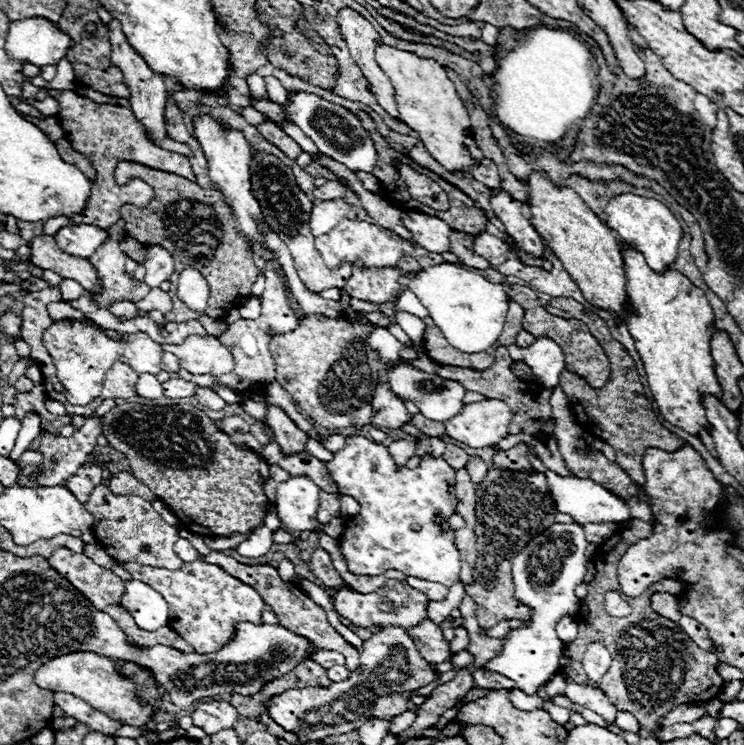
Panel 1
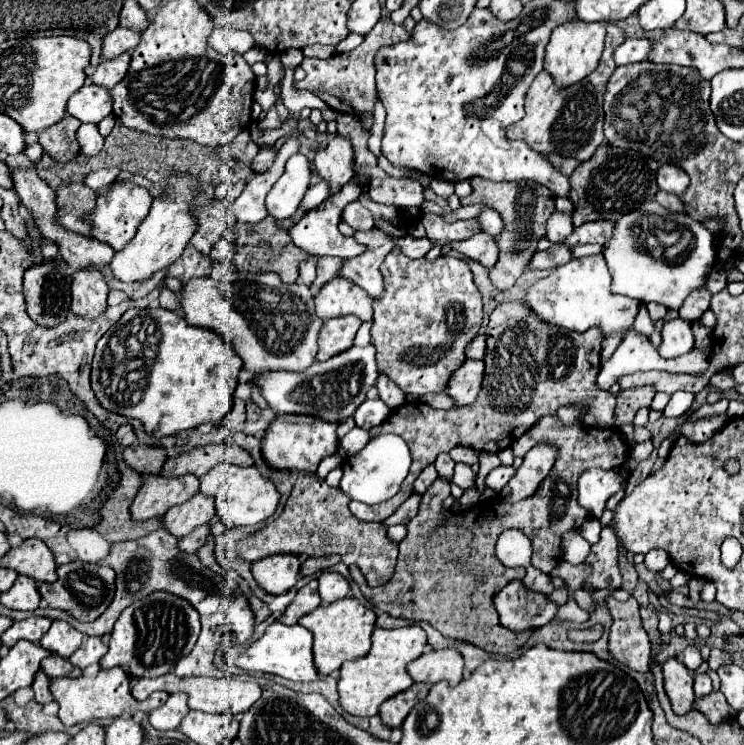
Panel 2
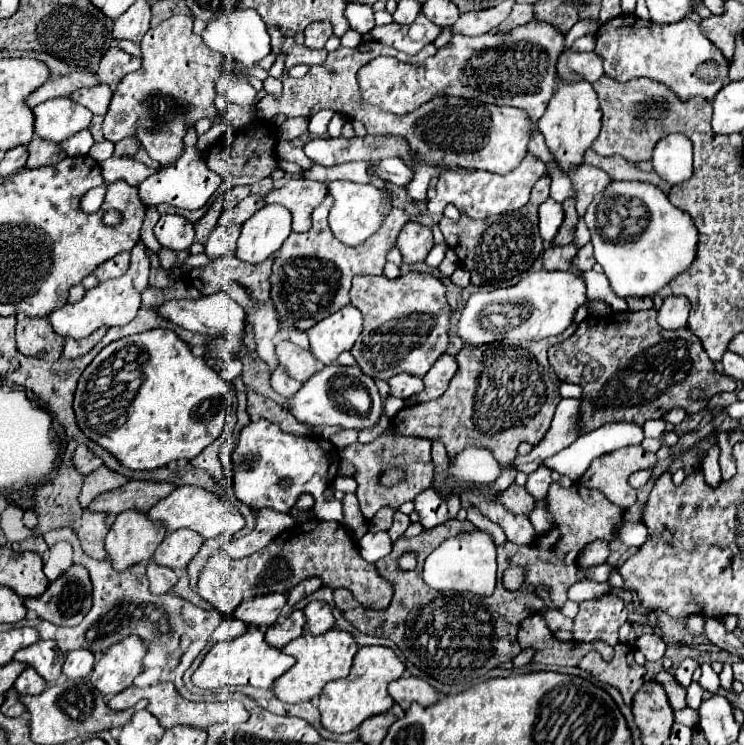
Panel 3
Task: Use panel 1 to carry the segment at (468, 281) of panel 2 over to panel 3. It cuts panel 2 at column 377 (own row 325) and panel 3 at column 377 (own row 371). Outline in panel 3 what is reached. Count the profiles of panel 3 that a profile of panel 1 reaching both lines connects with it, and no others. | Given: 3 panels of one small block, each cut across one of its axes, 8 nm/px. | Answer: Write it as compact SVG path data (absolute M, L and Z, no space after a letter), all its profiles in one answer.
M410 272L394 280L360 274L352 280L350 298L364 314L364 330L350 352L362 372L374 380L390 380L402 372L422 378L448 350L452 310L446 300L446 286L434 274Z

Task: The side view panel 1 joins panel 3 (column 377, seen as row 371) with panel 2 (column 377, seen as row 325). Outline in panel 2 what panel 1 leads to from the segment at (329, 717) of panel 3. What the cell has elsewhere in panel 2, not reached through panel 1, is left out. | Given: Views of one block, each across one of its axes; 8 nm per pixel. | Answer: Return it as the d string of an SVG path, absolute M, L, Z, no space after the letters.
M418 624L392 630L374 628L370 652L362 658L344 662L340 668L338 694L342 708L354 716L376 716L384 700L388 700L398 692L404 692L410 684L414 684L414 680L406 672L406 666L424 652L424 646L426 646L426 632Z

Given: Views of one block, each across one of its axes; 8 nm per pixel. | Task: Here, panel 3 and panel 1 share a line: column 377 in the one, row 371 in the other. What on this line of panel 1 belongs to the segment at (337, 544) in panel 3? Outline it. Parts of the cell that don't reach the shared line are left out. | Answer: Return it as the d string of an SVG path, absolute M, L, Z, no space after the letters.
M508 286L506 294L510 296L510 300L518 302L524 308L524 320L522 326L526 332L530 332L534 338L538 336L548 336L550 340L554 340L562 352L564 352L564 360L566 360L566 370L578 374L580 378L584 378L592 388L602 388L608 380L610 374L610 362L602 350L602 346L596 342L596 338L590 334L588 326L580 320L566 320L566 318L558 318L552 316L544 310L544 306L540 306L540 300L536 296L534 290L530 290L528 286Z

